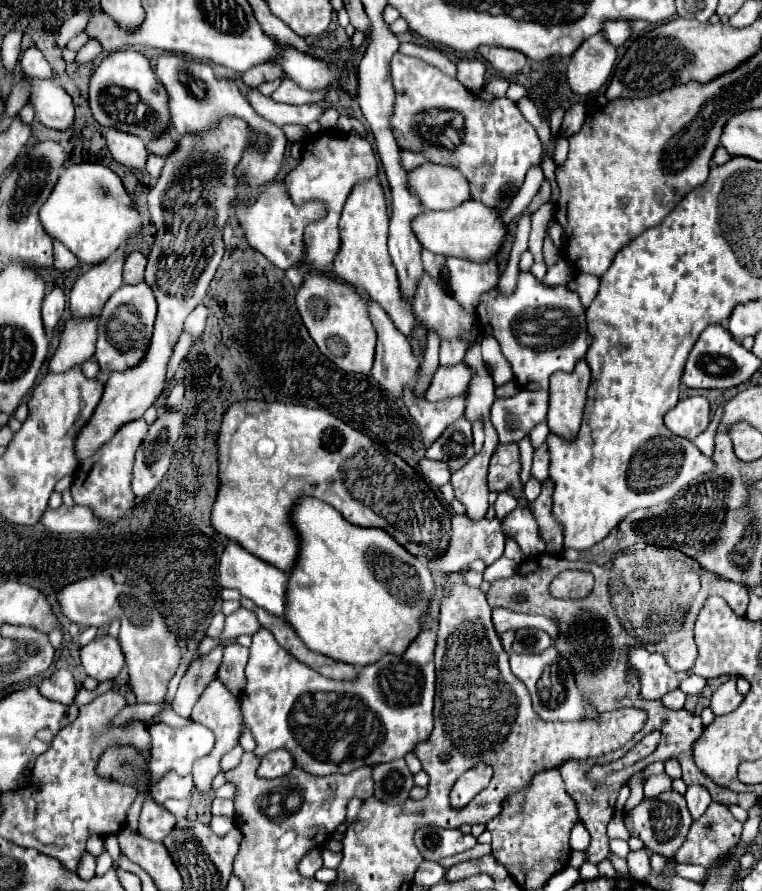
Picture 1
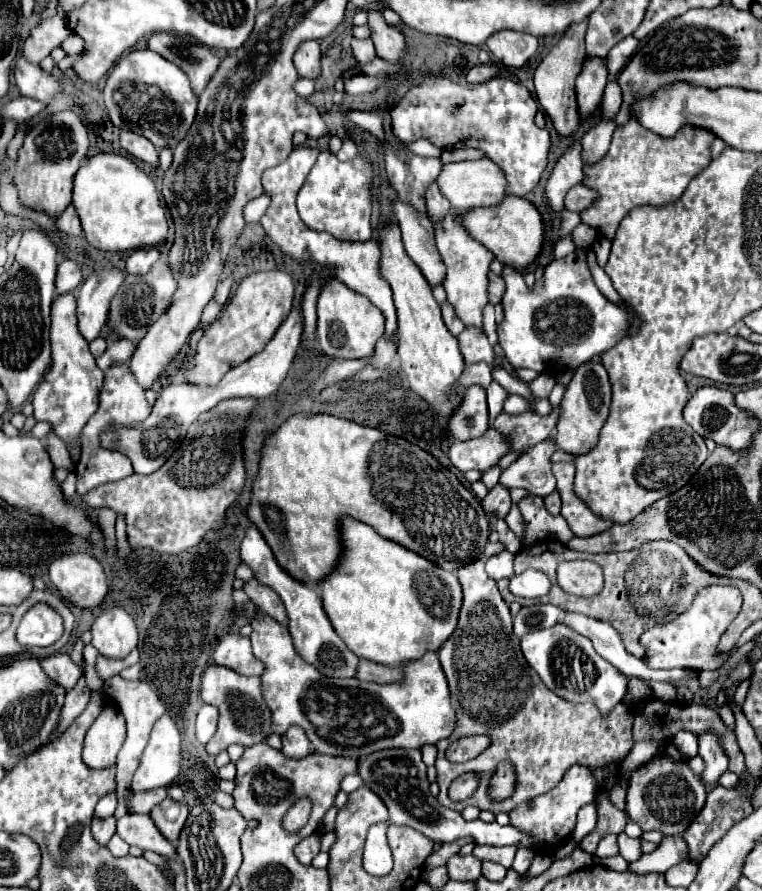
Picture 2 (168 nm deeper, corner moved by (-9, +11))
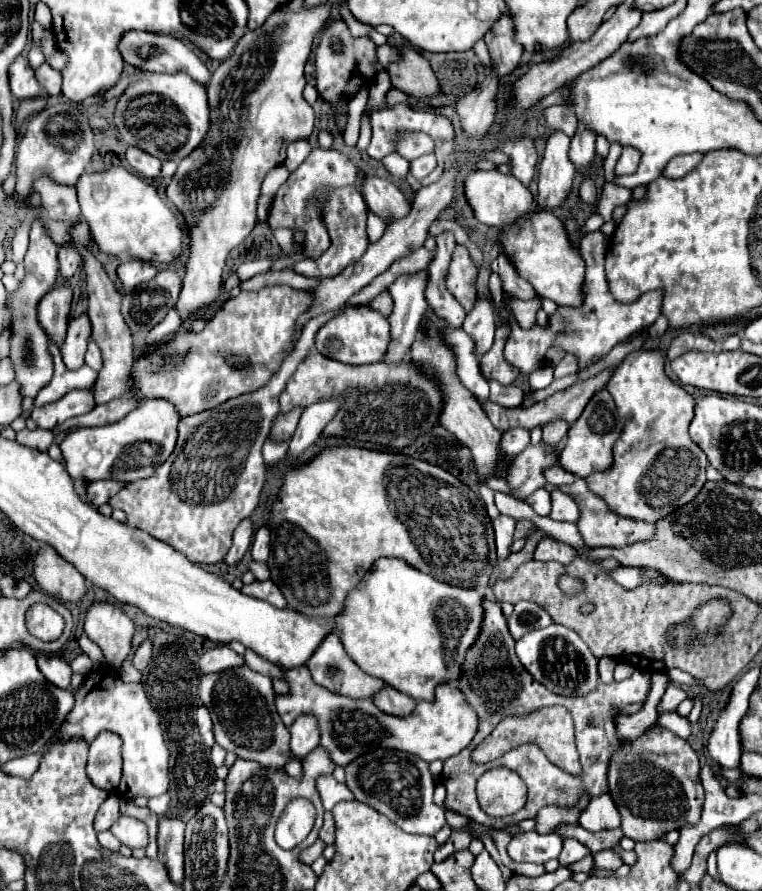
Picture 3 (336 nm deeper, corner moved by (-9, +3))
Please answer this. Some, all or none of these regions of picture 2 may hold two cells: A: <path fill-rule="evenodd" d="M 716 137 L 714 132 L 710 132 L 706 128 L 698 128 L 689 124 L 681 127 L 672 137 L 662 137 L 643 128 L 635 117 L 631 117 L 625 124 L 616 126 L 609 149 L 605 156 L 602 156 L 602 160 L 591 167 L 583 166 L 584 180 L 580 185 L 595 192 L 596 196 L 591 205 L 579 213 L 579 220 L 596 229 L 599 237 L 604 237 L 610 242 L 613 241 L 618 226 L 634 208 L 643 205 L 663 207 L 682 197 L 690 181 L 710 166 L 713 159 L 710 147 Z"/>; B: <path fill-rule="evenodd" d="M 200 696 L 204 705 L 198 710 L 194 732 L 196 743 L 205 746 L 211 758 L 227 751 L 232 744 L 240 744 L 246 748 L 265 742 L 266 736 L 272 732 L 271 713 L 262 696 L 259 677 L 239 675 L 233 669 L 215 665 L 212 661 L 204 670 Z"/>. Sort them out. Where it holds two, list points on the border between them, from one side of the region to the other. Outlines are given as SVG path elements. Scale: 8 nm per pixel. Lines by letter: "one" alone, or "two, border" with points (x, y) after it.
A: one
B: two, border (204, 704), (212, 704), (218, 711), (215, 733), (204, 745)

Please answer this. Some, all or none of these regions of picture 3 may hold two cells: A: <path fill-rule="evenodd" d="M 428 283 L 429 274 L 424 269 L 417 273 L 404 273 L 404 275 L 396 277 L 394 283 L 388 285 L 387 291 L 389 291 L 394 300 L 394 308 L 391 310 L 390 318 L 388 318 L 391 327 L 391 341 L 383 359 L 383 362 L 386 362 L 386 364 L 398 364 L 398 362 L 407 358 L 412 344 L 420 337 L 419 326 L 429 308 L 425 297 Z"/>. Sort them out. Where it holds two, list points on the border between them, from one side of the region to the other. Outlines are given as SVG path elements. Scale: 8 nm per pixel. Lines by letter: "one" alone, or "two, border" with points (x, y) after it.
A: one

